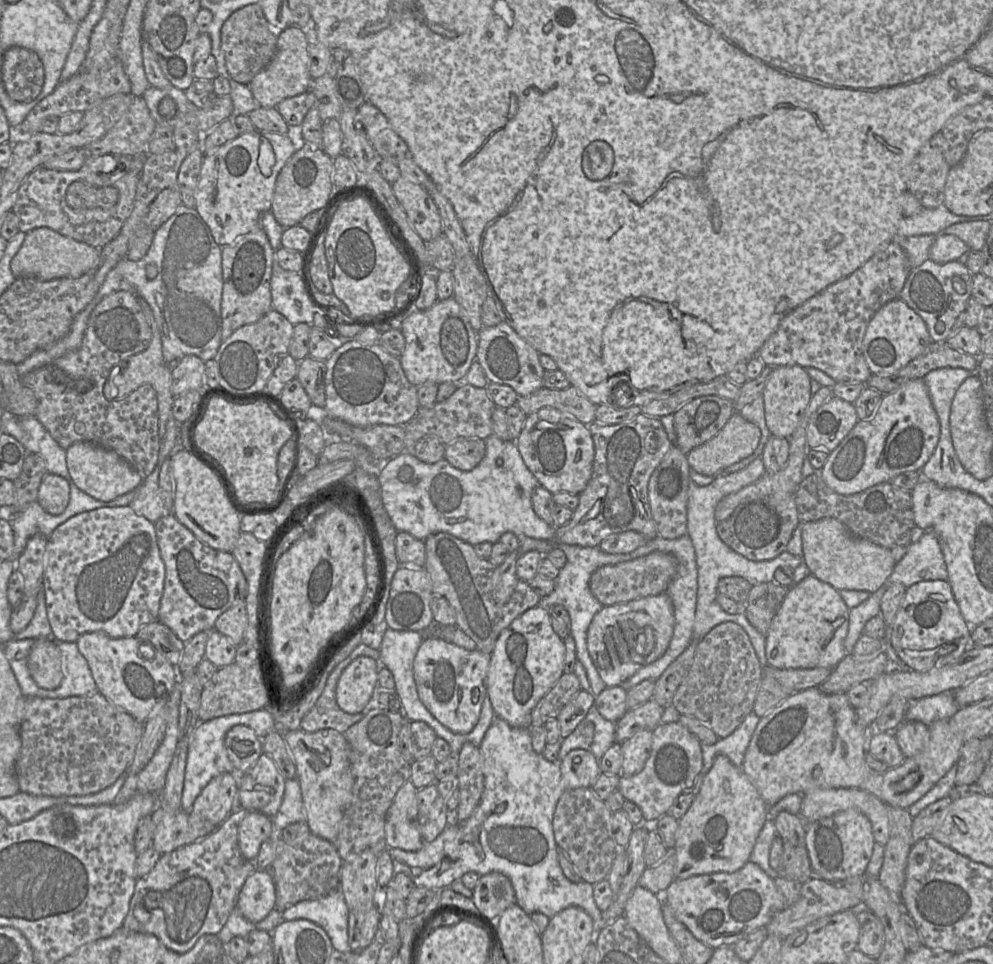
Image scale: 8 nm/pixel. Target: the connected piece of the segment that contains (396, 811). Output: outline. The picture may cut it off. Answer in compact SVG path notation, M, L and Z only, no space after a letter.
M408 780L397 792L386 814L385 835L389 848L418 851L423 845L418 821L418 789Z

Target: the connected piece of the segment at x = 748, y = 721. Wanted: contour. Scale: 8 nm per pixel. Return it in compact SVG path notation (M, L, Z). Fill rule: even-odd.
M752 711L729 736L719 738L714 744L701 743L703 756L702 773L708 773L716 757L720 754L727 756L735 766L741 768L745 753L759 721L760 717Z

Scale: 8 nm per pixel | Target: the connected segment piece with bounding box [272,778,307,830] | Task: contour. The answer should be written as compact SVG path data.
M298 778L286 780L282 804L272 819L276 830L282 830L295 822L307 822L307 811Z

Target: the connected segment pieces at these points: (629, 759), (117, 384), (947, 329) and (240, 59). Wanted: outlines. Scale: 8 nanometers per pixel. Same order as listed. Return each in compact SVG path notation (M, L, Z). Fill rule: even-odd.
M640 730L621 743L621 774L633 775L640 772L651 754L652 744L653 730Z
M141 299L142 308L147 321L152 330L152 338L150 344L143 352L130 356L124 361L121 361L113 368L113 372L106 381L103 387L103 394L107 400L119 401L128 396L130 393L138 389L143 384L150 384L156 391L158 397L158 415L159 415L159 438L162 439L166 432L166 425L172 416L172 407L174 395L172 393L172 376L165 362L162 353L161 333L156 325L152 311L149 305Z
M927 259L920 266L910 270L899 298L912 308L926 323L934 342L945 342L964 326L965 311L971 297L973 274L966 265L957 260L936 263ZM961 277L966 285L964 293L958 293L953 287L953 278Z
M249 4L233 12L221 29L221 49L231 77L241 84L249 84L273 59L277 51L277 39L259 4Z

